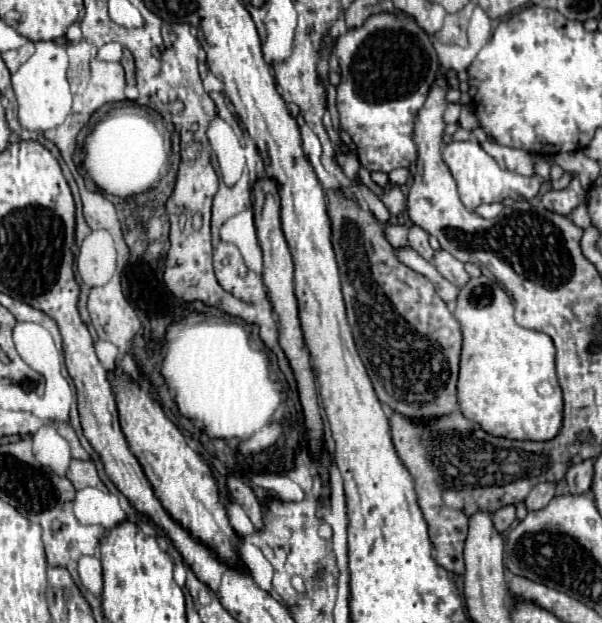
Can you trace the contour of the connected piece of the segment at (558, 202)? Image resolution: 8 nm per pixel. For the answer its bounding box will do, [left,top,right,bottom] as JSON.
[542,178,584,216]

